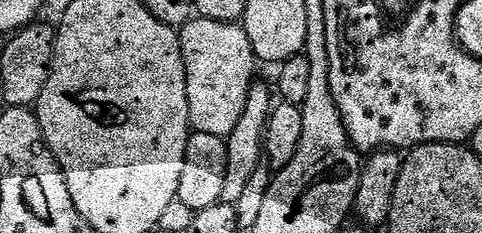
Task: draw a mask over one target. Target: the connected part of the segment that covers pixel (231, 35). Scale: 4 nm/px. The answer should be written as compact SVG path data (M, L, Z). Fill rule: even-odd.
M195 16L181 27L180 37L186 61L190 125L199 134L227 139L232 128L240 124L250 87L256 82L256 59L248 32L237 22Z

